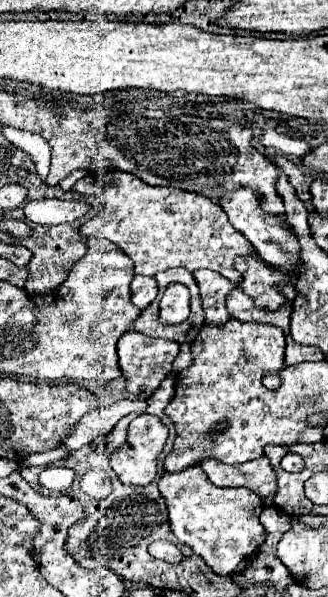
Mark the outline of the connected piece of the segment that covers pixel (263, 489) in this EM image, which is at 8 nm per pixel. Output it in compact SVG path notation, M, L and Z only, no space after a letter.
M216 458L202 462L202 470L216 486L244 486L264 498L266 506L272 506L276 492L276 476L268 458L256 458L244 464L222 464Z

